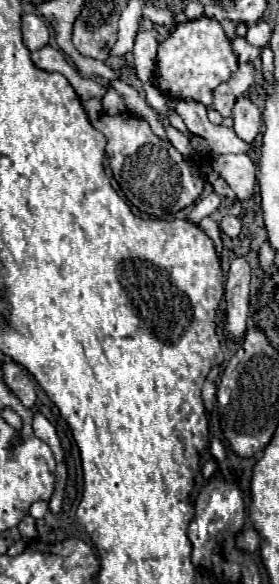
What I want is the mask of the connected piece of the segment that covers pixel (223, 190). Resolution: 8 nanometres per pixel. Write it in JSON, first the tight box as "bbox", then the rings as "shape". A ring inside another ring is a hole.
{"bbox":[212,177,239,202],"shape":[[[219,177],[216,182],[212,185],[213,190],[220,196],[229,197],[234,202],[239,202],[238,198],[234,194],[234,192],[229,188],[227,183],[222,177]]]}

